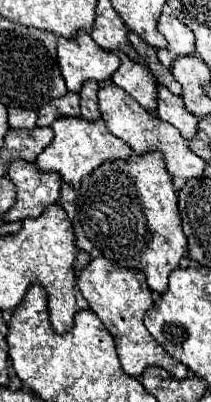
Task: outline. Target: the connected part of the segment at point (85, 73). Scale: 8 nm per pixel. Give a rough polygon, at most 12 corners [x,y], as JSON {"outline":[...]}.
{"outline":[[90,34],[58,38],[58,66],[68,90],[108,80],[116,52]]}

